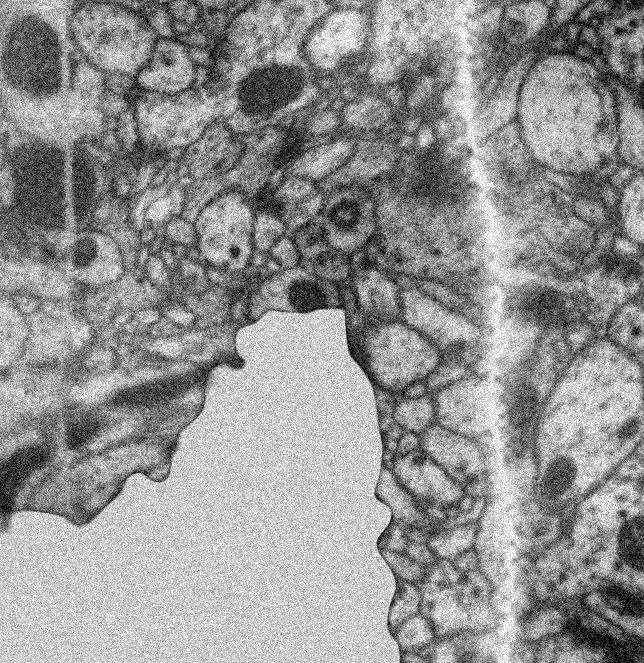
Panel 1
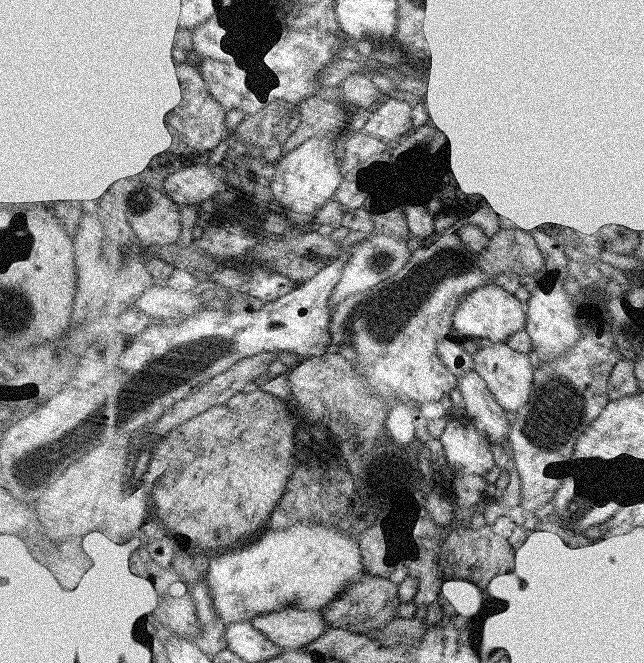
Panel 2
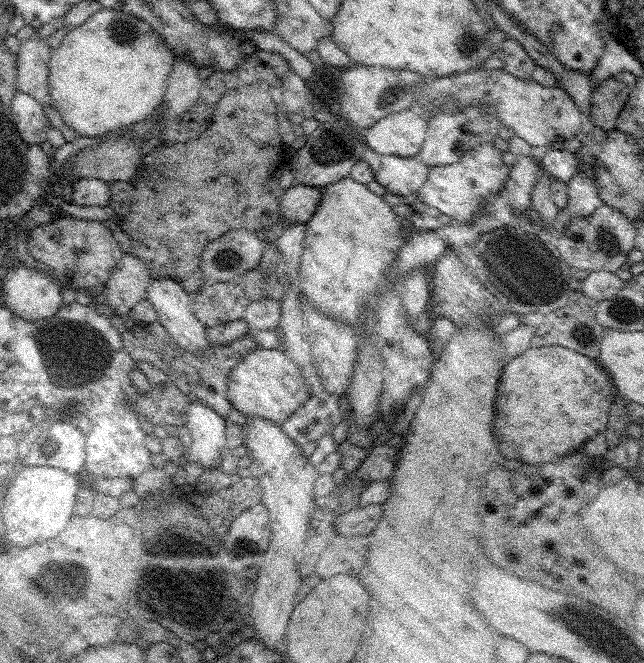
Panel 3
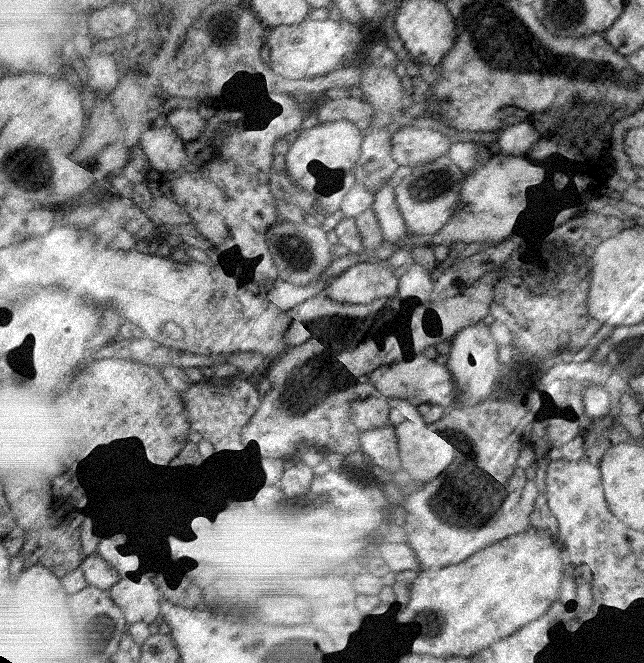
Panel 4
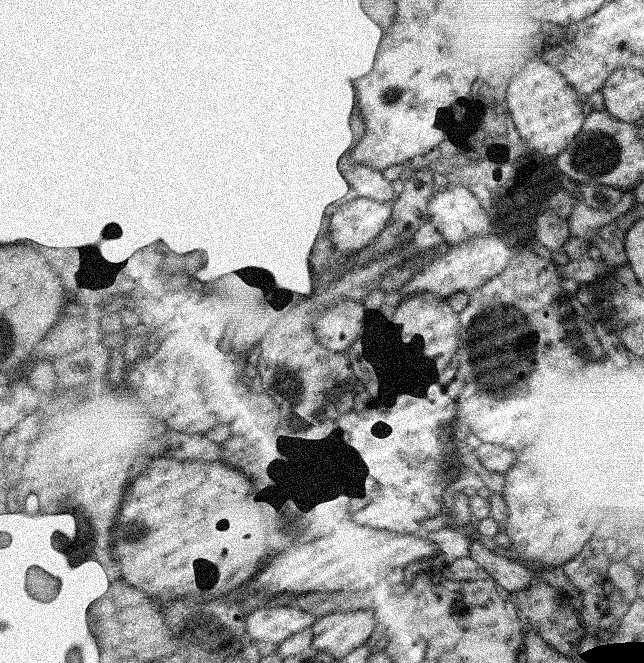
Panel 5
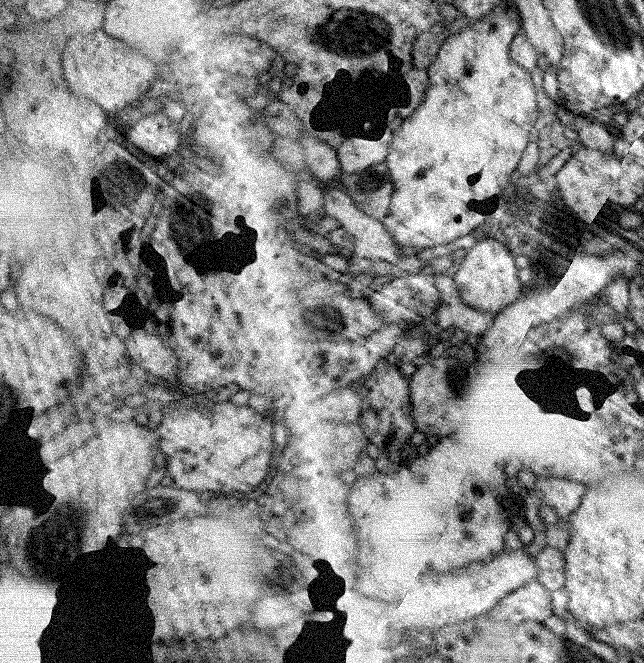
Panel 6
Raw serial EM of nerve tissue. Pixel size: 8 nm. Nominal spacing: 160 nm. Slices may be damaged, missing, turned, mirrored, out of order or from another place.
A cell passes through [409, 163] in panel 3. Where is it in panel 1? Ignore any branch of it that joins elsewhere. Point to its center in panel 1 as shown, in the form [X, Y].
[416, 415]

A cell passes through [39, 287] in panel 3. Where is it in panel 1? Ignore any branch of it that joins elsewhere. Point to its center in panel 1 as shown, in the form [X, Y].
[338, 43]

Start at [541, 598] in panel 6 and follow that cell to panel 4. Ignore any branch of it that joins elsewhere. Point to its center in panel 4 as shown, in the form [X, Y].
[279, 610]

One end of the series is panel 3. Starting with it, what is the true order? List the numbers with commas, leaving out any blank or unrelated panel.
3, 1, 2, 4, 5, 6

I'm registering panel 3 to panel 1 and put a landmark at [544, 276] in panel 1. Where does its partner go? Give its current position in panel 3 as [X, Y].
[287, 87]

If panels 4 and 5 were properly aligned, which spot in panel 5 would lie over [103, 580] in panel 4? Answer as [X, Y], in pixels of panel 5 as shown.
[291, 655]

